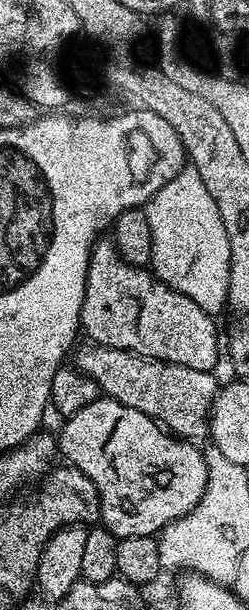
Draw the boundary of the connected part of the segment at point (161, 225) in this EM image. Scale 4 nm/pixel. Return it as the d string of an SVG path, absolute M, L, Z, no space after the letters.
M194 172L173 176L146 203L145 211L152 229L149 266L155 277L189 296L208 314L216 315L227 303L231 249L221 212L217 212L217 204L209 196L209 188L205 188L201 176Z

